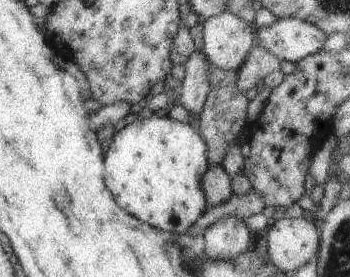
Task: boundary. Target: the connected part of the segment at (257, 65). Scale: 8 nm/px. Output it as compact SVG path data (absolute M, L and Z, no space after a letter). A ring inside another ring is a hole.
M255 27L255 41L254 46L250 49L249 58L246 60L246 63L243 64L238 72L238 88L246 92L248 89L257 85L260 79L264 79L266 75L269 73L273 73L273 71L277 71L280 69L281 60L278 57L275 57L271 52L268 52L266 49L263 49L261 46L258 45L256 41L256 31L257 28Z

